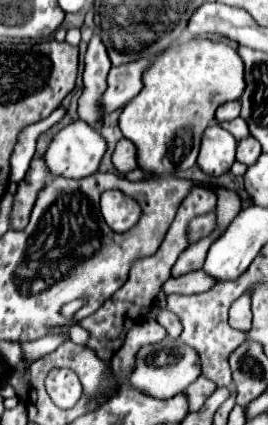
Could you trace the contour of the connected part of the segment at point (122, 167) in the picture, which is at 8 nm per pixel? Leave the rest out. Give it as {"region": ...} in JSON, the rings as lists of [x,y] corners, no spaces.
{"region":[[[122,138],[118,144],[116,144],[116,150],[114,150],[114,156],[112,156],[112,162],[116,166],[116,170],[120,174],[128,174],[132,170],[138,168],[138,158],[136,158],[136,146]]]}

